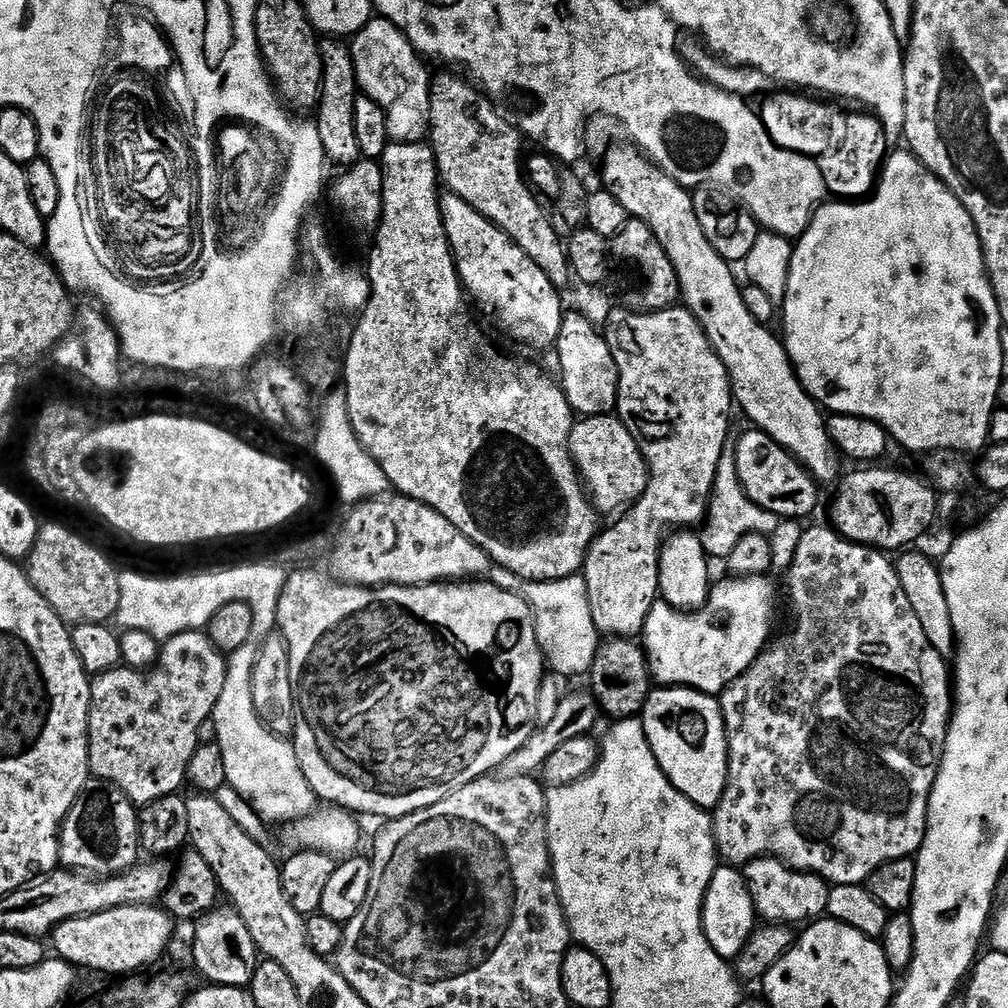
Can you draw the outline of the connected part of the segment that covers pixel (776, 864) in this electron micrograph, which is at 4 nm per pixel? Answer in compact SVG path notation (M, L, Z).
M765 856L743 865L742 875L756 907L757 917L772 926L797 926L815 922L828 911L830 885L812 872L799 872L775 856Z

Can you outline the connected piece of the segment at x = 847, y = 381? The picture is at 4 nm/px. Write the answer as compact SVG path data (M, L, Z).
M910 150L896 152L887 157L875 185L873 200L859 202L825 202L812 213L807 230L798 237L792 249L792 261L788 271L788 289L782 301L784 307L784 332L782 339L788 349L792 367L800 385L808 395L837 416L861 416L881 424L889 437L896 440L908 452L955 452L957 454L980 454L989 443L990 418L996 413L1000 386L1006 373L1002 370L1002 325L996 295L988 281L984 265L984 248L976 233L974 222L939 177L935 176Z

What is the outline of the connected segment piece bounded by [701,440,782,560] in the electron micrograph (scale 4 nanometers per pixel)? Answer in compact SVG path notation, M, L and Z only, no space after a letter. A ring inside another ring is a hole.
M729 440L724 444L723 456L719 460L708 515L704 522L706 528L701 535L705 552L713 559L726 560L730 551L734 550L746 534L762 533L771 536L781 521L781 517L776 516L773 512L762 510L745 494L741 480L738 478L735 443Z

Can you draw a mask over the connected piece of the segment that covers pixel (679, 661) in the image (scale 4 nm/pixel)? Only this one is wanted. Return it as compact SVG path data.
M767 575L736 576L724 580L721 584L713 583L708 593L708 601L704 607L689 614L672 608L662 598L644 623L642 647L648 653L648 670L652 679L660 686L679 686L697 688L709 694L723 693L729 684L747 672L760 653L768 647L773 639L772 623L776 620L776 584Z

